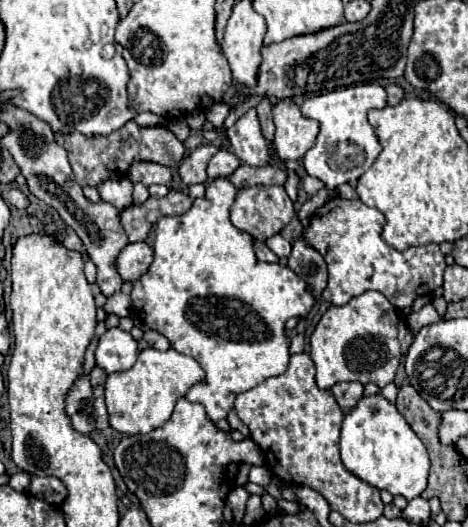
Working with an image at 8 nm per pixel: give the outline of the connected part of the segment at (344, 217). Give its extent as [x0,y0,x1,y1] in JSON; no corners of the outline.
[304,198,446,310]

